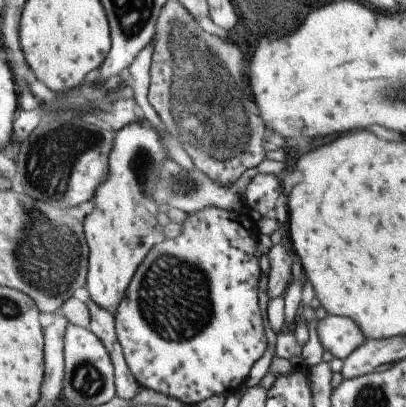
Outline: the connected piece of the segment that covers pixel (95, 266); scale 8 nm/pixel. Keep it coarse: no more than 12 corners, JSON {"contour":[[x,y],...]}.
{"contour":[[147,120],[115,132],[84,218],[85,287],[113,314],[157,244],[168,177]]}

